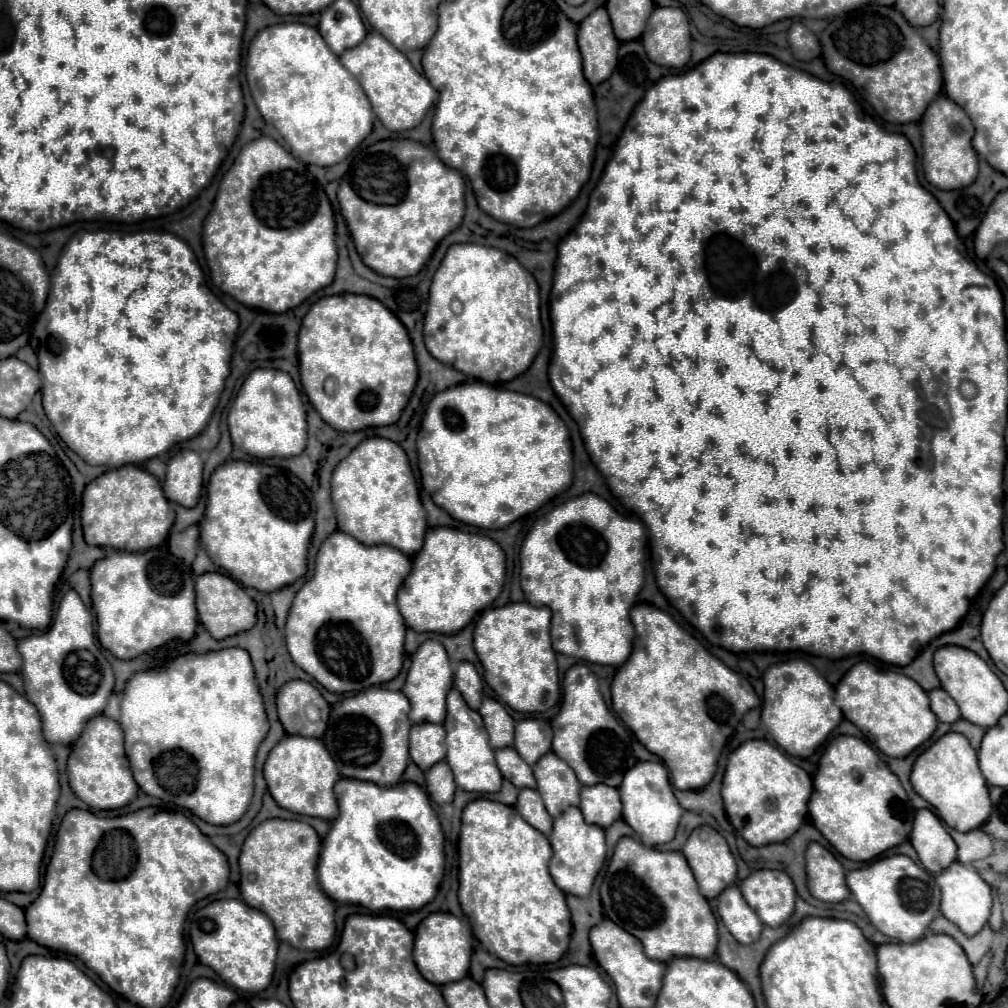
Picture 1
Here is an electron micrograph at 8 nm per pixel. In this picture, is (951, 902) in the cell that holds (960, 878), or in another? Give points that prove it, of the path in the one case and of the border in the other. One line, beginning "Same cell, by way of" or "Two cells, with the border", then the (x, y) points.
Same cell, by way of (957, 891)

